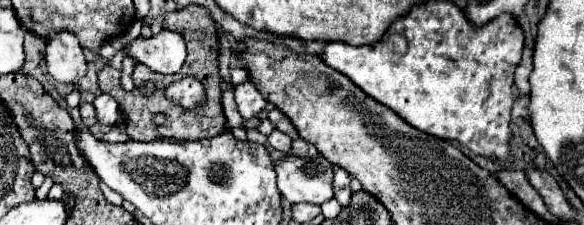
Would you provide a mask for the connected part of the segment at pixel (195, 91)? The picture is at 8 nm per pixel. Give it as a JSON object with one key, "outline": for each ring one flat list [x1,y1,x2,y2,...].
{"outline":[[185,77,177,83,173,83,171,87,167,87,167,95,169,95,169,99,173,99,175,103,179,103,185,109,199,107,205,101,205,89,203,89,201,81,193,79,193,77]]}

